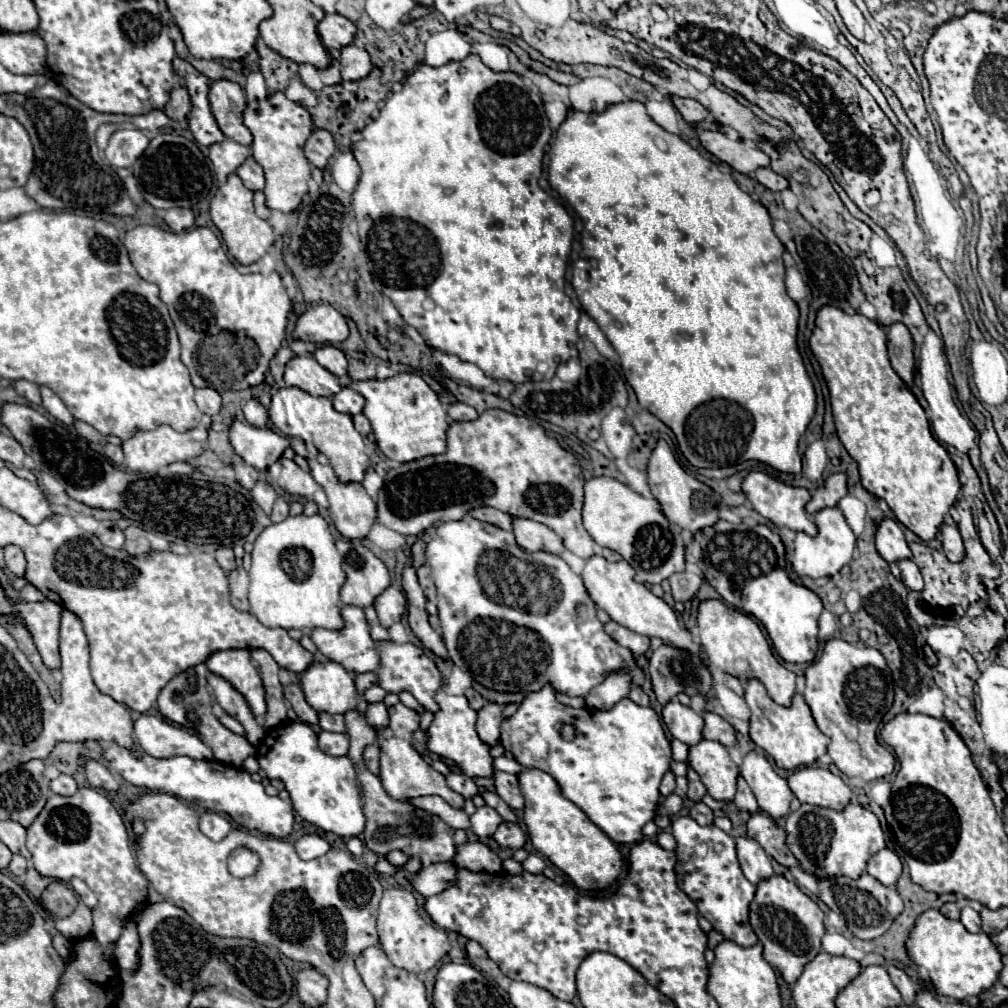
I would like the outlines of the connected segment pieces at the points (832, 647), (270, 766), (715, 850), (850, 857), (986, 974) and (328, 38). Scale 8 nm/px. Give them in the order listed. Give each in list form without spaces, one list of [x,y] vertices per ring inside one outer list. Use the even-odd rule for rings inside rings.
[[[842,638],[828,640],[824,650],[822,650],[822,656],[806,668],[804,700],[810,706],[818,728],[830,738],[828,754],[830,754],[832,762],[840,768],[840,772],[844,772],[848,778],[858,776],[864,782],[884,778],[884,776],[894,772],[896,758],[892,756],[892,752],[888,748],[884,748],[876,740],[876,730],[878,730],[884,714],[890,710],[890,706],[894,702],[892,674],[890,674],[890,668],[886,664],[886,658],[882,656],[882,652],[878,648],[856,646],[856,644],[846,642]]]
[[[286,722],[280,728],[270,728],[262,742],[256,746],[256,756],[260,762],[260,768],[266,770],[268,778],[280,778],[286,784],[286,790],[290,792],[290,800],[294,804],[294,810],[310,824],[334,832],[344,838],[360,836],[364,830],[364,814],[362,814],[362,800],[358,792],[358,782],[356,782],[356,772],[346,756],[328,756],[318,748],[316,742],[316,732],[304,724],[304,722]]]
[[[690,816],[676,818],[672,822],[672,834],[678,842],[676,876],[680,888],[692,898],[700,914],[706,916],[712,926],[724,934],[724,938],[734,940],[740,946],[754,946],[758,938],[748,922],[748,904],[754,898],[756,886],[740,872],[734,838],[716,826],[700,826]]]
[[[852,802],[840,812],[832,808],[802,804],[796,812],[788,814],[786,830],[790,850],[798,858],[802,870],[816,878],[838,874],[858,878],[862,872],[866,872],[868,858],[880,848],[884,848],[884,832],[876,814]]]
[[[926,910],[918,918],[906,948],[908,956],[918,966],[928,970],[934,988],[954,1000],[964,1000],[970,994],[982,994],[990,990],[1000,978],[1002,956],[992,938],[984,932],[968,932],[960,920],[950,920],[940,910]]]
[[[326,14],[326,18],[318,24],[318,34],[322,44],[332,50],[332,48],[344,48],[354,42],[356,26],[340,14]]]

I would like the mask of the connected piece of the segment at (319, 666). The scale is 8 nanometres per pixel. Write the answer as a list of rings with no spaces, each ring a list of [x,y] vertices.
[[[332,660],[314,662],[302,674],[302,690],[316,712],[346,714],[358,706],[358,692],[352,676],[342,664]]]

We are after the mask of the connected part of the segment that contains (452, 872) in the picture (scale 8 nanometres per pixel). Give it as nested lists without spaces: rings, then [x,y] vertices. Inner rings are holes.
[[[436,862],[424,868],[422,872],[416,872],[412,878],[412,884],[422,896],[428,898],[456,884],[458,880],[456,872],[458,872],[458,866],[454,862]]]

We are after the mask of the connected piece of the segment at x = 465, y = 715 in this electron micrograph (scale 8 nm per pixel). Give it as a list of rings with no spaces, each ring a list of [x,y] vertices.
[[[438,690],[436,702],[440,704],[440,710],[434,714],[434,720],[428,728],[428,750],[436,752],[444,760],[458,762],[462,772],[468,776],[492,778],[494,758],[490,756],[490,746],[484,744],[484,740],[480,740],[480,736],[476,734],[476,710],[470,708],[466,696],[452,696],[446,690]]]

